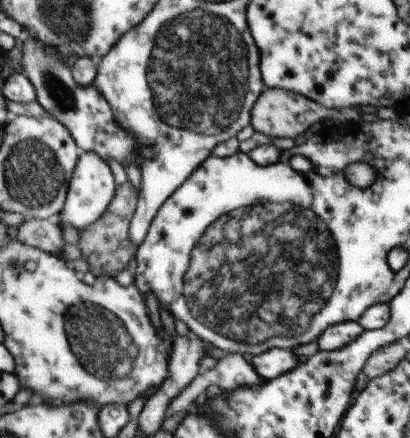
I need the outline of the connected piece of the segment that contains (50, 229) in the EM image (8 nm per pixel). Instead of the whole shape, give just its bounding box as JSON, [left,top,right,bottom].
[16,219,65,258]

